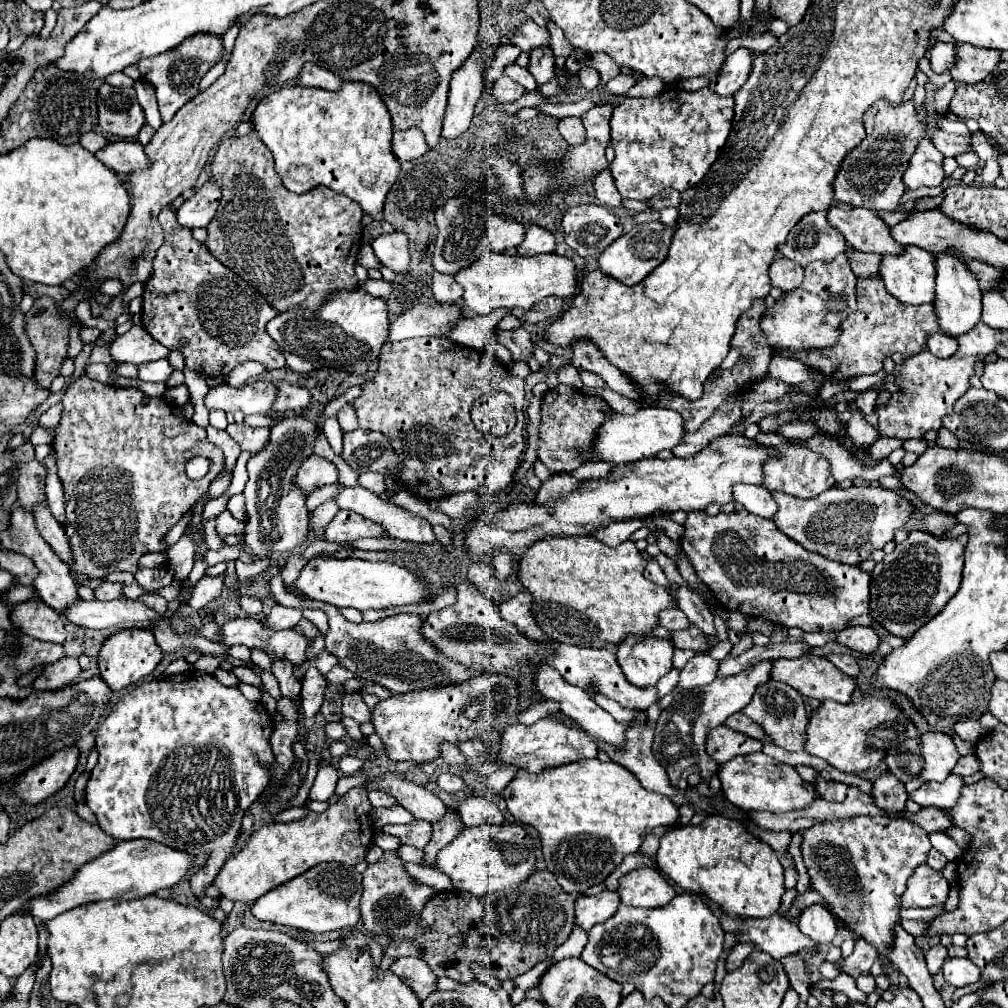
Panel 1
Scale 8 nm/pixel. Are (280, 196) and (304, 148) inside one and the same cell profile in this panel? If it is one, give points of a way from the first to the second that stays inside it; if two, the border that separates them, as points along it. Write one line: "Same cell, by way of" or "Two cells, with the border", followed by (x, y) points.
Two cells, with the border (272, 152), (276, 171), (281, 177), (282, 183), (290, 191), (299, 194), (307, 193), (310, 189), (316, 187)

